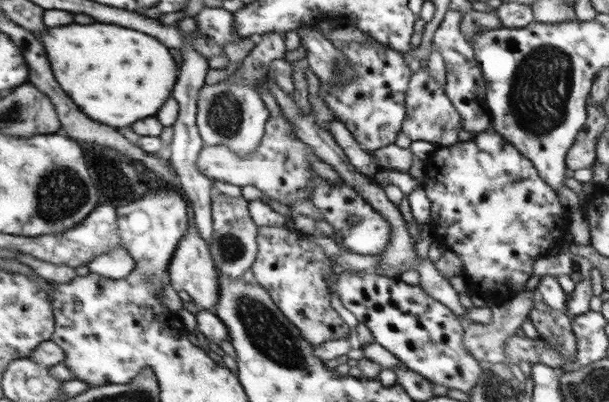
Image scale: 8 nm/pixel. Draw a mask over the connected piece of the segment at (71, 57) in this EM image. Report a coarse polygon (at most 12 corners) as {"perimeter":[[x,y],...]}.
{"perimeter":[[116,24],[48,27],[64,90],[114,128],[156,116],[182,68]]}

